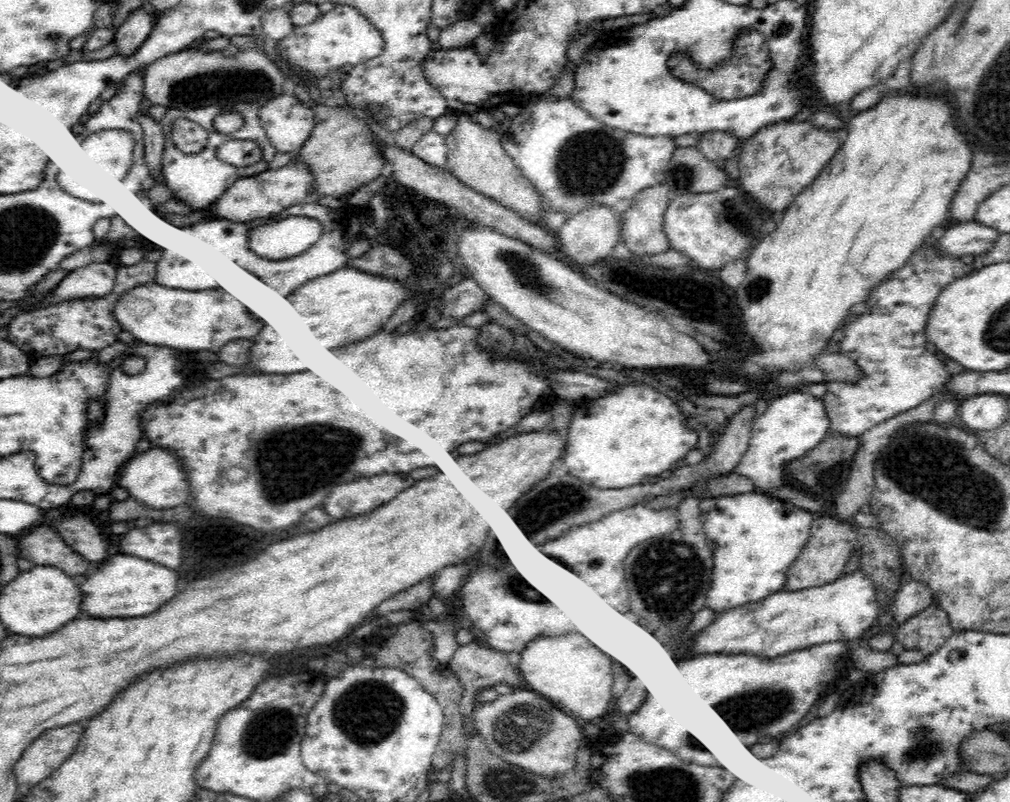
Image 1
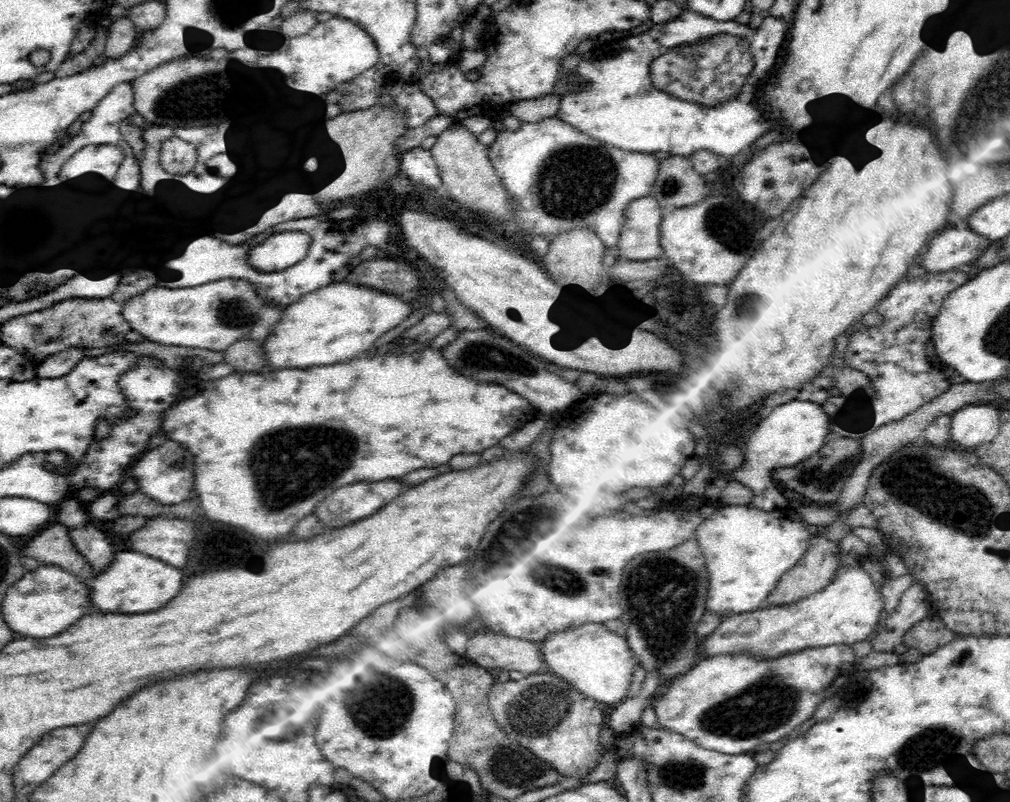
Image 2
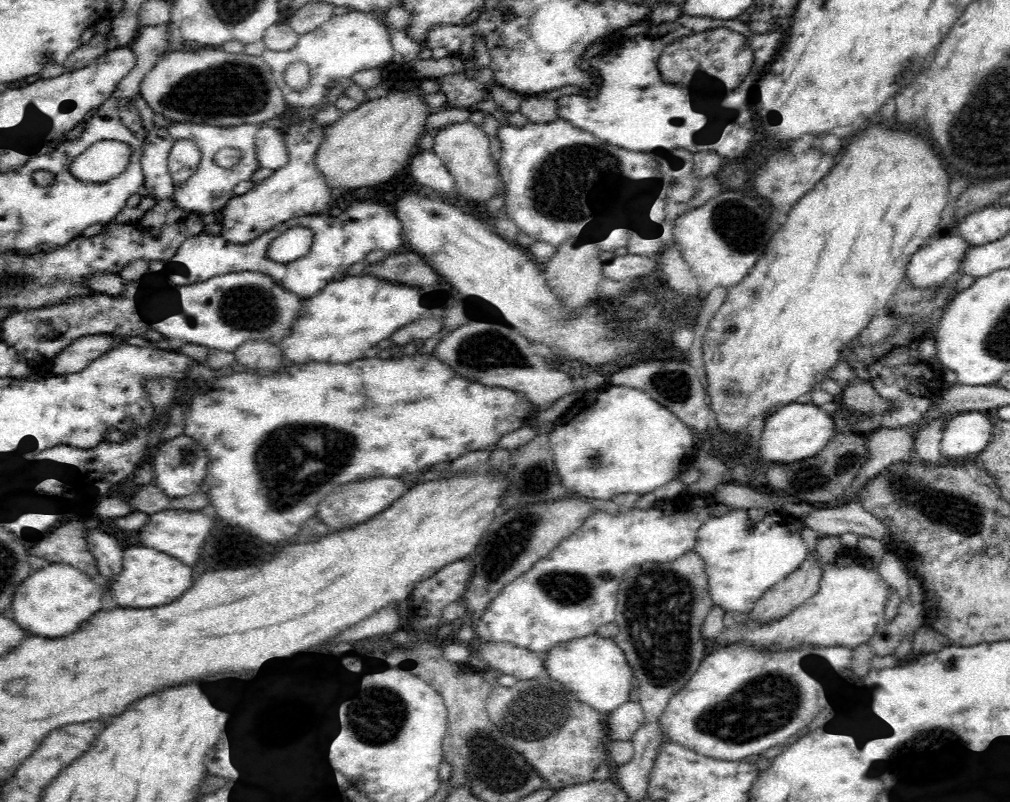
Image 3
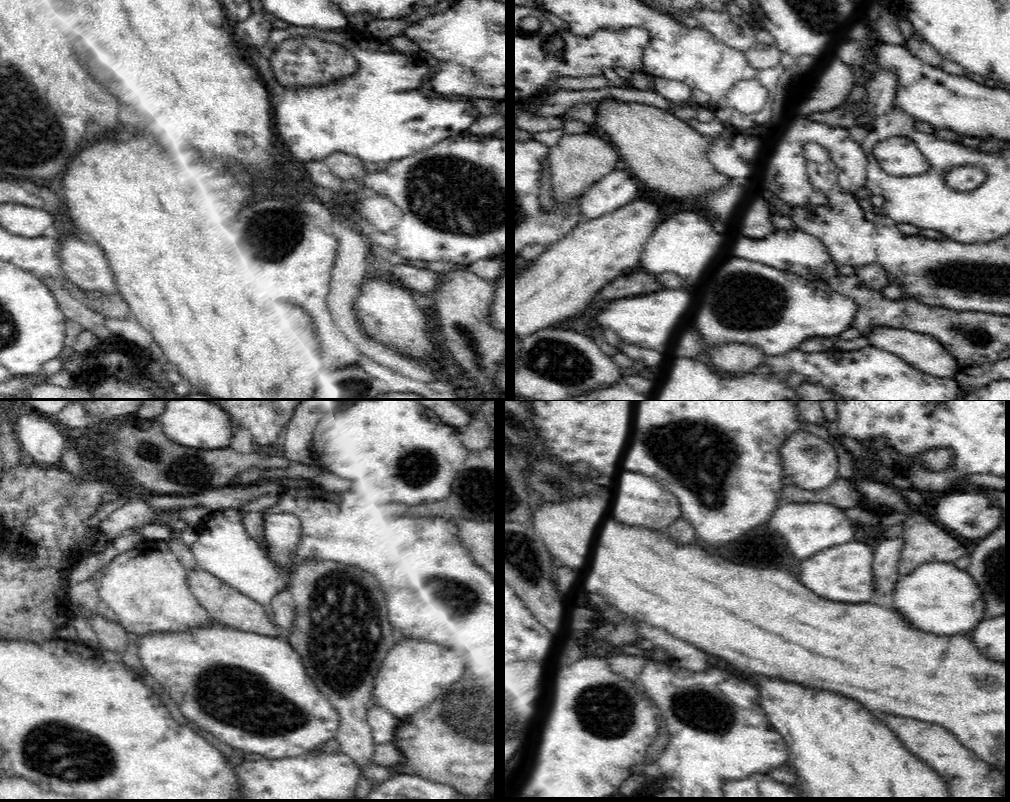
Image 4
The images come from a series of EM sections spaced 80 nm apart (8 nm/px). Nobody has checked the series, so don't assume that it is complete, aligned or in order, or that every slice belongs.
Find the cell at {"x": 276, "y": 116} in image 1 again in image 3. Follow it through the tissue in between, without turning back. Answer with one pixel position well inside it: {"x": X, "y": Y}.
{"x": 272, "y": 154}

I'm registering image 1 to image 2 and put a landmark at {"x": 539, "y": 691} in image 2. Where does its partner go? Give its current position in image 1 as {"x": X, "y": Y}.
{"x": 523, "y": 707}

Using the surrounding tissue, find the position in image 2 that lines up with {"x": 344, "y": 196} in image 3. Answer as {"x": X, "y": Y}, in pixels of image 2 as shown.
{"x": 339, "y": 200}

